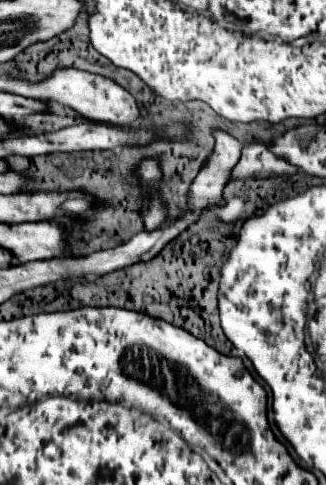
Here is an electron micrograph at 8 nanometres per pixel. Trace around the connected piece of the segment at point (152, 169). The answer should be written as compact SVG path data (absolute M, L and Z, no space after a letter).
M143 160L137 172L141 182L159 182L159 164L155 160Z

